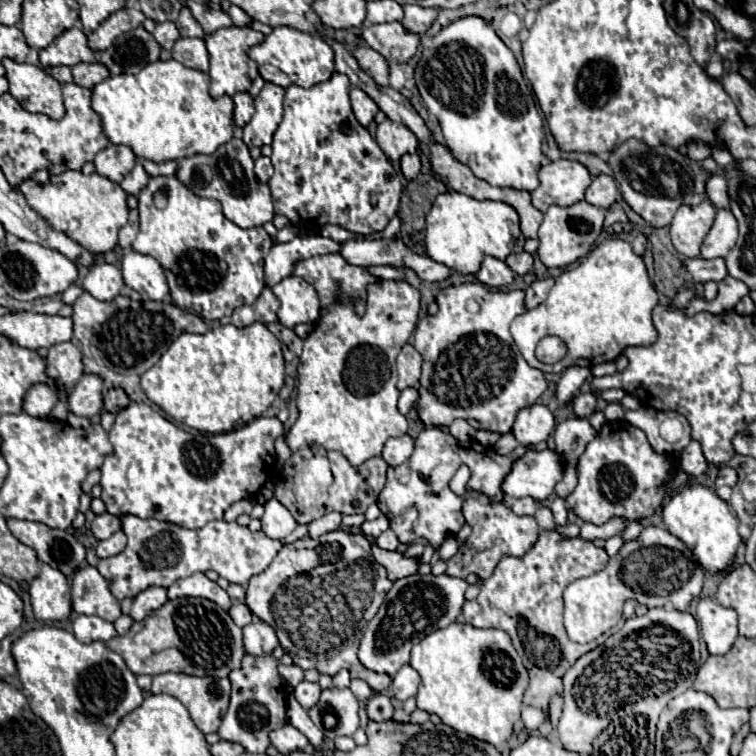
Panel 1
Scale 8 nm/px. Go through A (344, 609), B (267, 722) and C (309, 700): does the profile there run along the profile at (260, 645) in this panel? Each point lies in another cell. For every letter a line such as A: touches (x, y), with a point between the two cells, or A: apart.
A: touches (271, 627)
B: touches (258, 655)
C: apart

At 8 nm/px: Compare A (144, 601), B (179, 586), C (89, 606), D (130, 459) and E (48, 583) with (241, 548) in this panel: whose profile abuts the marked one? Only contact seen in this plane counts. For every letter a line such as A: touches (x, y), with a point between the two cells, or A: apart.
A: touches (148, 587)
B: touches (184, 577)
C: touches (107, 583)
D: touches (192, 528)
E: apart

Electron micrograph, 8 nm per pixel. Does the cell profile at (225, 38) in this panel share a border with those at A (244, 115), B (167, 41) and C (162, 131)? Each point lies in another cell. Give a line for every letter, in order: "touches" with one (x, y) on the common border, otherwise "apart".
A: touches (240, 92)
B: apart
C: touches (209, 88)

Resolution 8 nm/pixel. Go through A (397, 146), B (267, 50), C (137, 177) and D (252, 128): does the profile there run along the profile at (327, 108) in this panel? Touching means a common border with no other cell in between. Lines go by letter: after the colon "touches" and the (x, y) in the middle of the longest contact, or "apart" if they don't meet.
A: touches (382, 151)
B: touches (312, 85)
C: apart
D: touches (281, 118)

